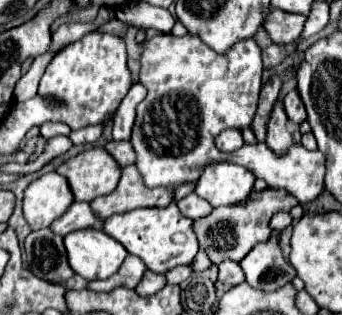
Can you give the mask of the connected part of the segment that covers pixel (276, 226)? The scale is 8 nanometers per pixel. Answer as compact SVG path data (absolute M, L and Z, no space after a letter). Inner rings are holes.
M278 212L278 214L274 214L274 218L272 218L272 222L270 222L270 228L282 232L282 230L288 228L290 224L292 224L292 216L290 216L288 212Z

